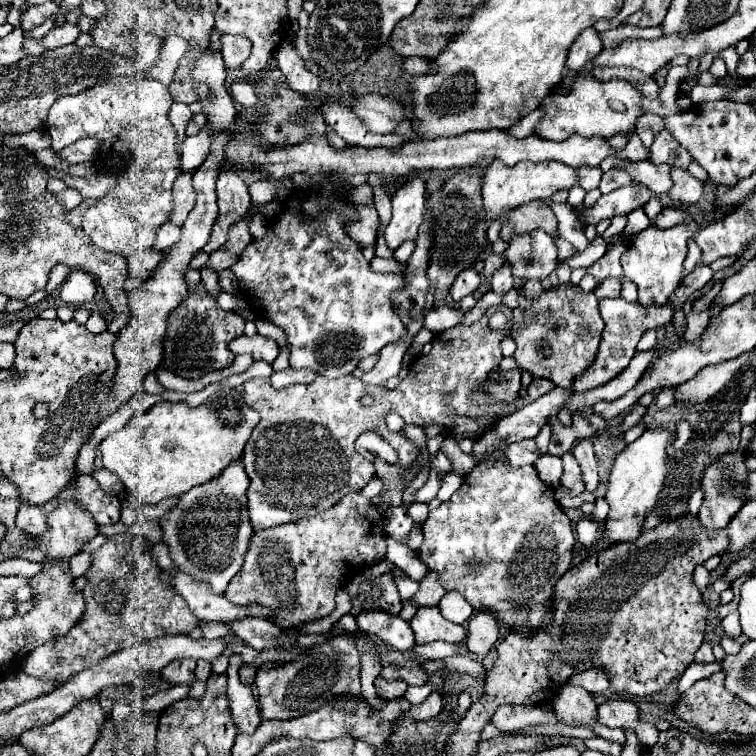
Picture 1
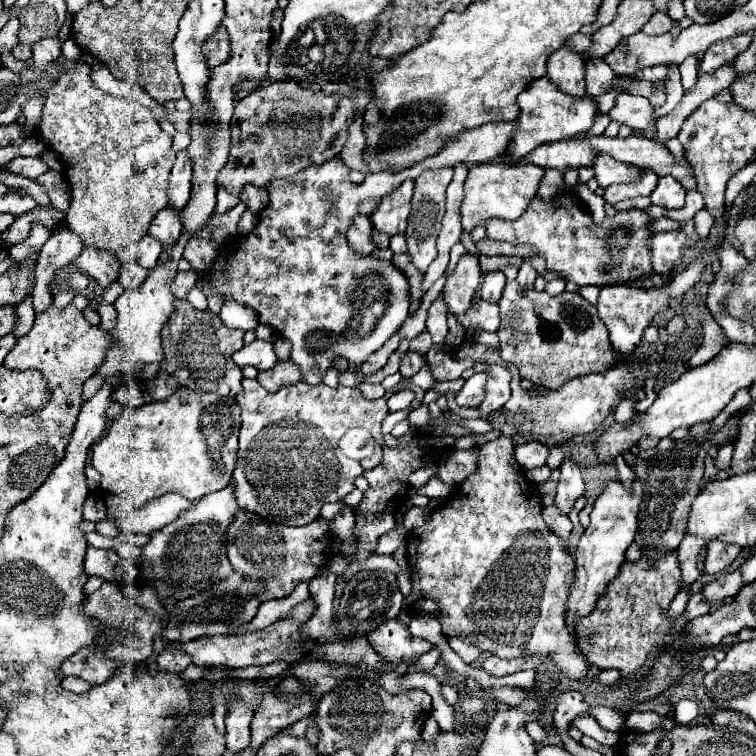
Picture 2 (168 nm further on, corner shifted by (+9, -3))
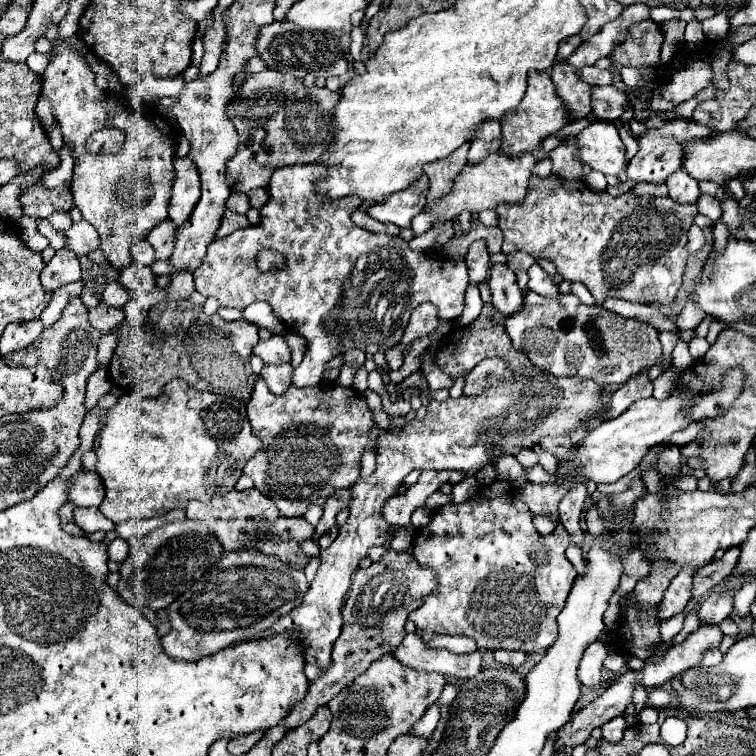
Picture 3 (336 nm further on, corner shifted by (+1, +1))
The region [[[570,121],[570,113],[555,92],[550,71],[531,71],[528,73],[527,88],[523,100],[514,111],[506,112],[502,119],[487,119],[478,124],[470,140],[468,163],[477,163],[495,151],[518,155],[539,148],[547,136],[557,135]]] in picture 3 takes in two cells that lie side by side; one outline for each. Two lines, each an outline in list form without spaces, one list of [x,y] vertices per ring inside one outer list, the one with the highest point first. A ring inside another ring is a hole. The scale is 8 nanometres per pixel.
[[[531,71],[528,73],[527,88],[523,100],[514,111],[506,112],[500,119],[501,151],[504,154],[518,155],[539,148],[547,136],[557,135],[570,121],[570,113],[555,92],[550,71]]]
[[[487,119],[478,124],[470,140],[468,163],[477,163],[490,153],[501,150],[500,119]]]

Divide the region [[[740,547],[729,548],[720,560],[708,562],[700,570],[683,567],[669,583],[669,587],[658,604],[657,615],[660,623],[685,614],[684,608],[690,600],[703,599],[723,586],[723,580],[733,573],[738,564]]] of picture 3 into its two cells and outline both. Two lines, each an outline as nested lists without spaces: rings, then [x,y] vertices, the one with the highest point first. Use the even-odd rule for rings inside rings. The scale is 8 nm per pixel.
[[[740,547],[729,548],[725,551],[725,555],[720,560],[708,562],[700,570],[695,571],[692,580],[691,599],[703,599],[723,586],[723,580],[733,573],[735,565],[738,564],[740,555]]]
[[[683,567],[669,583],[669,587],[658,604],[657,615],[660,623],[673,618],[675,615],[685,614],[684,608],[691,599],[694,568]]]

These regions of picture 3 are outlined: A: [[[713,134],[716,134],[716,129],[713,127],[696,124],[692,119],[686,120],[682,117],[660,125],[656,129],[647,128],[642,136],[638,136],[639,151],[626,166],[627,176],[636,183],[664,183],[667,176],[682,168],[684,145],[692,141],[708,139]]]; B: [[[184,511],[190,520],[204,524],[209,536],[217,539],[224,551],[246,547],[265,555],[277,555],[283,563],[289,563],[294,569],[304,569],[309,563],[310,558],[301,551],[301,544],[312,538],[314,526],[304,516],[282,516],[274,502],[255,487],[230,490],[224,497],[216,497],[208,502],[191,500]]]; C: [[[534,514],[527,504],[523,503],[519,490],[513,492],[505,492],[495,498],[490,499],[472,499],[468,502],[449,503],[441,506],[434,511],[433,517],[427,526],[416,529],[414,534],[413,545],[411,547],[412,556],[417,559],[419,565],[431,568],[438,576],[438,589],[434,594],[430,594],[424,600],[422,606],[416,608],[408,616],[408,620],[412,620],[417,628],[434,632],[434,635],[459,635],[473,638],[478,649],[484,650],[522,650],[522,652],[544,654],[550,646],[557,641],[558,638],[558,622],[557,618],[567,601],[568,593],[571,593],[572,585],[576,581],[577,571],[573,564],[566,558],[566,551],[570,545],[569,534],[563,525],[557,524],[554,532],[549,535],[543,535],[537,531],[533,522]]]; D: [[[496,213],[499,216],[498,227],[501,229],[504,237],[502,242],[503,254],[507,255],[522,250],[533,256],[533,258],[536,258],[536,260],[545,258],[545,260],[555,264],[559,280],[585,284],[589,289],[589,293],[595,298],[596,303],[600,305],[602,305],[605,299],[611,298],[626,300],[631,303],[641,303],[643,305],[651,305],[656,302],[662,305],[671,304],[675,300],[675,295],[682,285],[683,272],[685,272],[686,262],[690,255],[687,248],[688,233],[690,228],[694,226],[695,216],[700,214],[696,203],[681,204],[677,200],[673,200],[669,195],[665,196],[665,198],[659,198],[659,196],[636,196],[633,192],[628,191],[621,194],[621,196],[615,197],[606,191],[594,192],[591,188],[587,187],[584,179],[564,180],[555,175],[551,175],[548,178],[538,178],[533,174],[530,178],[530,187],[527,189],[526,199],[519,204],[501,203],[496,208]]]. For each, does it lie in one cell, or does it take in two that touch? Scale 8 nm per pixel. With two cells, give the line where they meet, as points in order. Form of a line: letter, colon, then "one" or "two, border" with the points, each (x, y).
A: one
B: one
C: one
D: one

